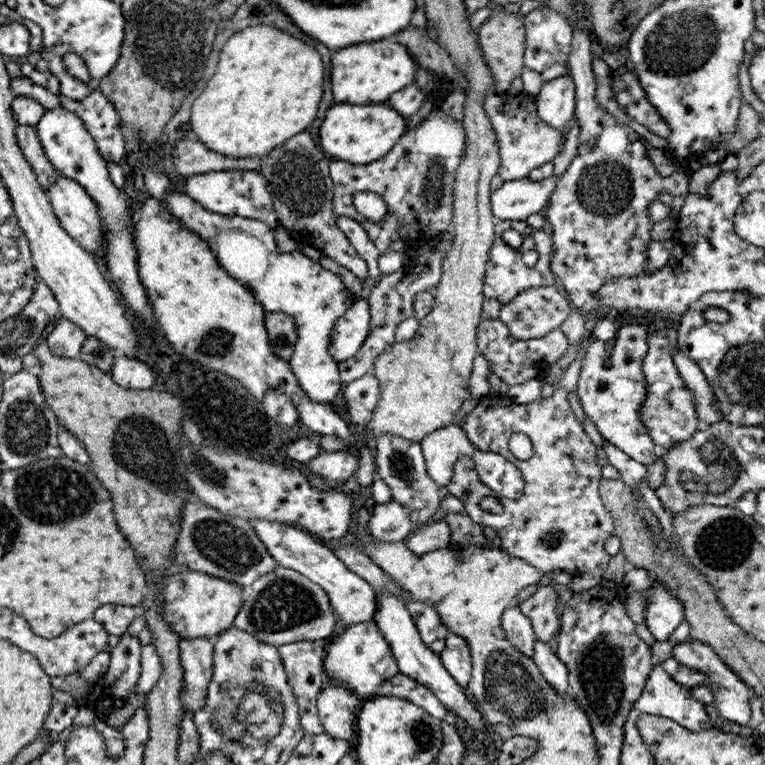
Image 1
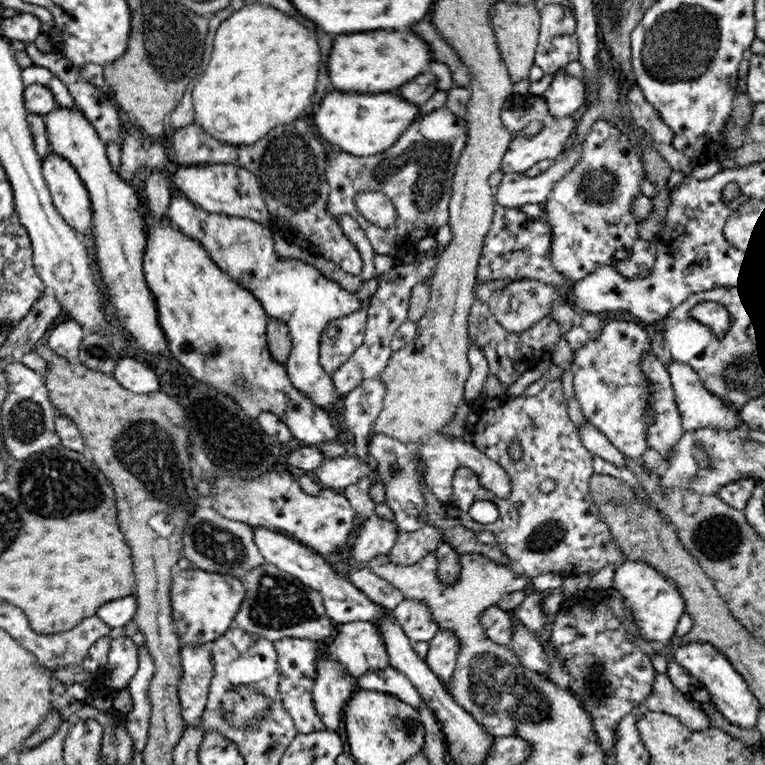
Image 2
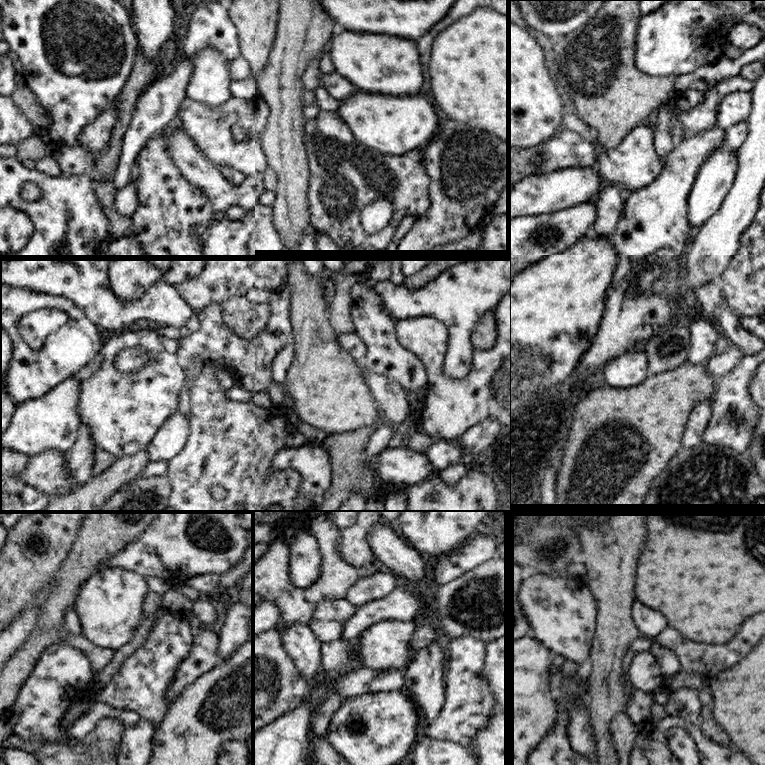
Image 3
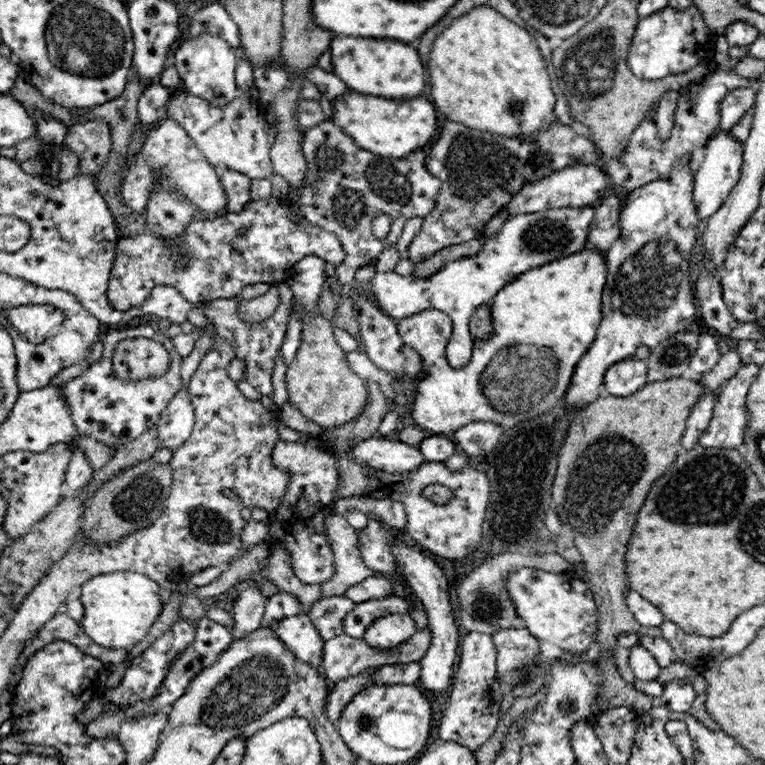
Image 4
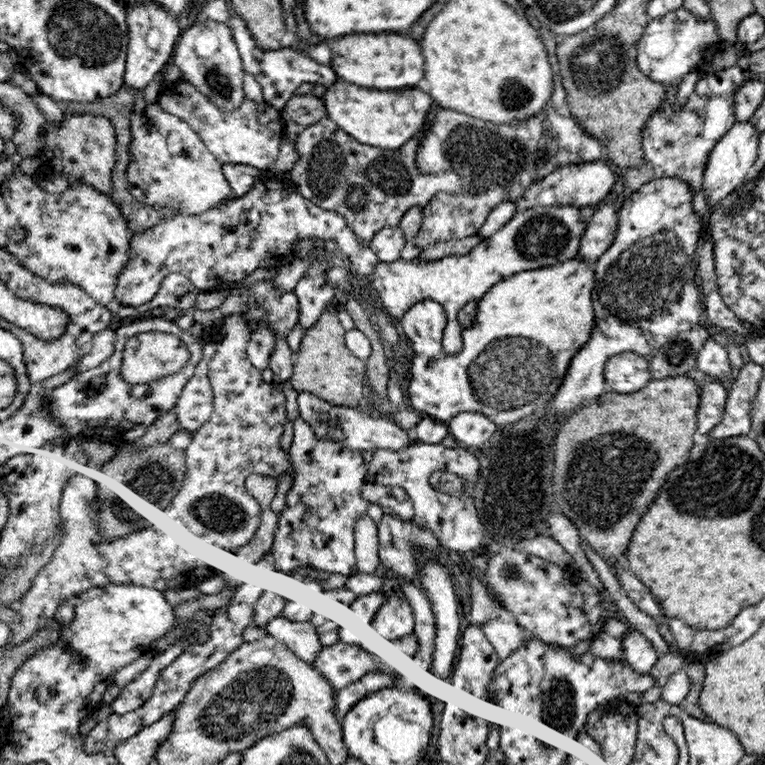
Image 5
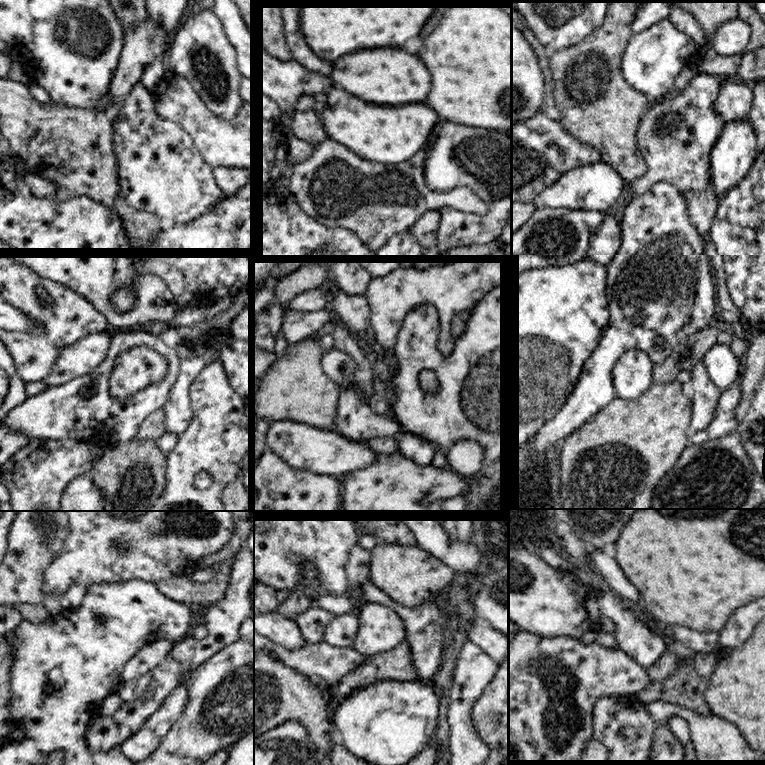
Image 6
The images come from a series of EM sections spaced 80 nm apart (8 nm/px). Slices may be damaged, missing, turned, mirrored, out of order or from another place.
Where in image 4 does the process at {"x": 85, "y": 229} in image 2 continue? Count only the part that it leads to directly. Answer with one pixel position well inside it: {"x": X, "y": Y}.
{"x": 716, "y": 179}

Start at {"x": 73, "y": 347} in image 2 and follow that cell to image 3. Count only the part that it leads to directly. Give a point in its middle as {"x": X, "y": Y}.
{"x": 704, "y": 334}

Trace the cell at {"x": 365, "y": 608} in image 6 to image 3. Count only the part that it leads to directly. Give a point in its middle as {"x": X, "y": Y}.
{"x": 385, "y": 646}

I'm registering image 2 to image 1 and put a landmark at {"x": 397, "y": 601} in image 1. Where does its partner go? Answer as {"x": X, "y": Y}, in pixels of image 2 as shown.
{"x": 389, "y": 604}

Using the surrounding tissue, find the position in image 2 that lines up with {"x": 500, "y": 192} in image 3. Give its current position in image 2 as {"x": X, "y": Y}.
{"x": 257, "y": 195}

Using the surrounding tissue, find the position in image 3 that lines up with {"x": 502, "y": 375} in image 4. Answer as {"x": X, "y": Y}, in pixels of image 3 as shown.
{"x": 501, "y": 380}

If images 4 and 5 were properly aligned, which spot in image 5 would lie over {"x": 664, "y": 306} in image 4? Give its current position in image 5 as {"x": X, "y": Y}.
{"x": 661, "y": 305}

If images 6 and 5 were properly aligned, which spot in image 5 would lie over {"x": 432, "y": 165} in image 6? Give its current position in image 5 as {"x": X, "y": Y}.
{"x": 422, "y": 151}

